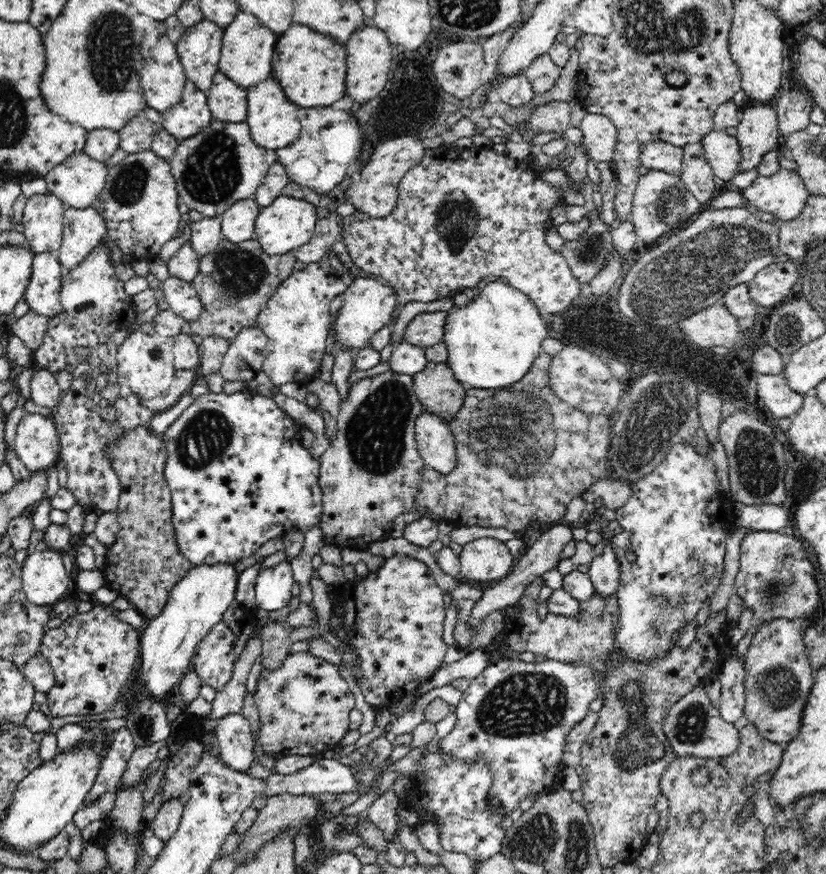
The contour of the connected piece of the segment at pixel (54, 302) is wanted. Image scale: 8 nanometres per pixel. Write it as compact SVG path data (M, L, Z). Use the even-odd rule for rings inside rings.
M41 252L32 258L32 274L28 280L24 300L34 312L47 317L60 314L62 290L62 264L58 253Z

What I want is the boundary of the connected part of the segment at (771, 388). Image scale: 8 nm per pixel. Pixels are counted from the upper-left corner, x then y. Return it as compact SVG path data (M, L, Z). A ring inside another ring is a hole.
M763 374L757 378L757 391L760 400L778 418L786 418L802 408L805 395L788 385L782 374Z

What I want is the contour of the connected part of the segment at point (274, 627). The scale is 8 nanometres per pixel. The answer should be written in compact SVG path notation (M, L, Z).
M286 619L280 622L270 620L263 628L263 641L261 651L262 669L275 669L289 655L286 651L291 646L290 635L288 635L288 626Z

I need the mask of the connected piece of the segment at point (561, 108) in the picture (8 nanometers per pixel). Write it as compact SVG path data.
M554 100L542 106L536 106L529 116L530 125L536 135L548 132L564 134L573 127L570 121L572 108L569 102Z

